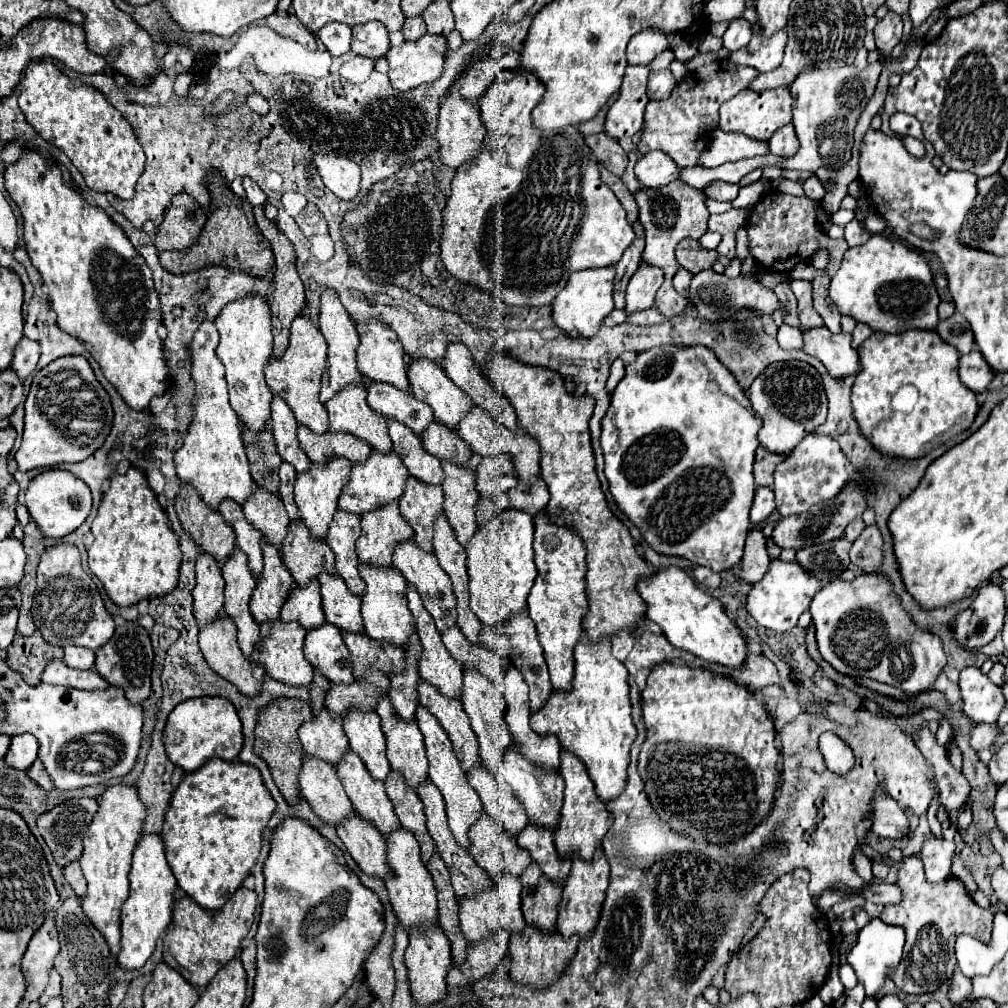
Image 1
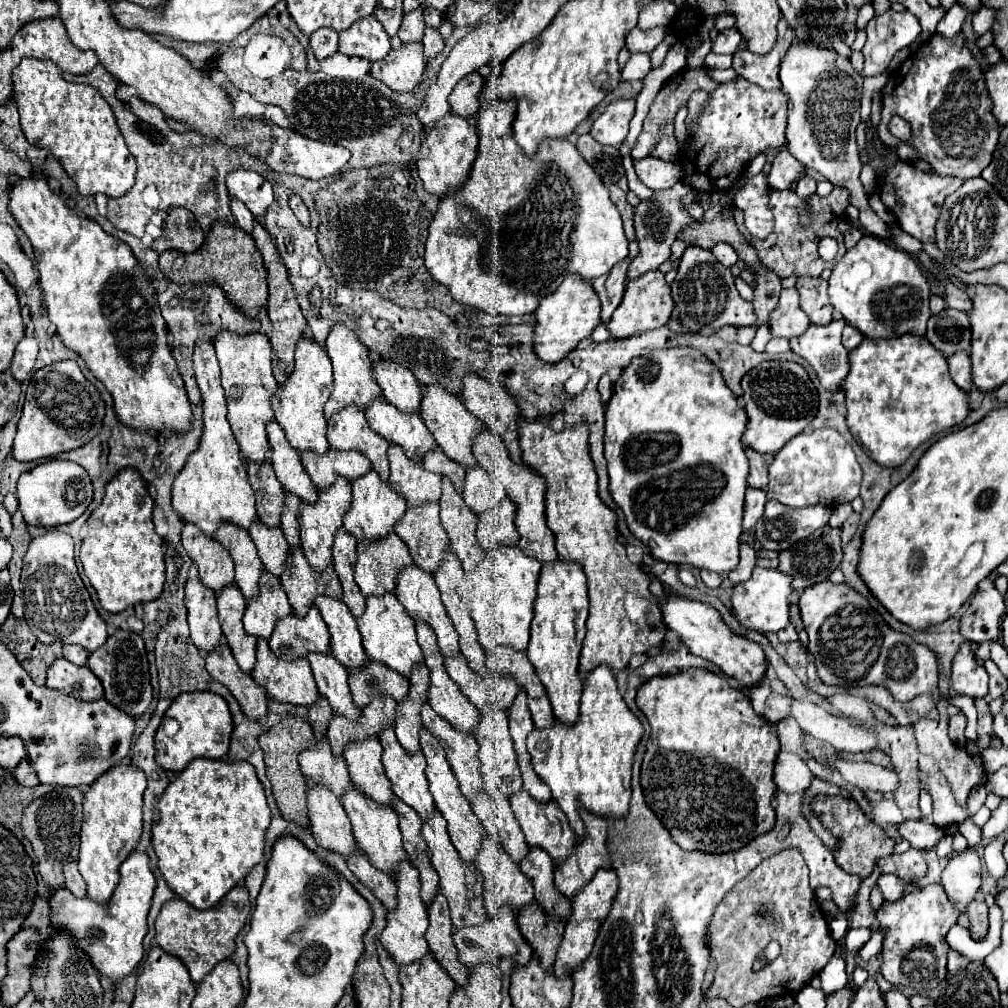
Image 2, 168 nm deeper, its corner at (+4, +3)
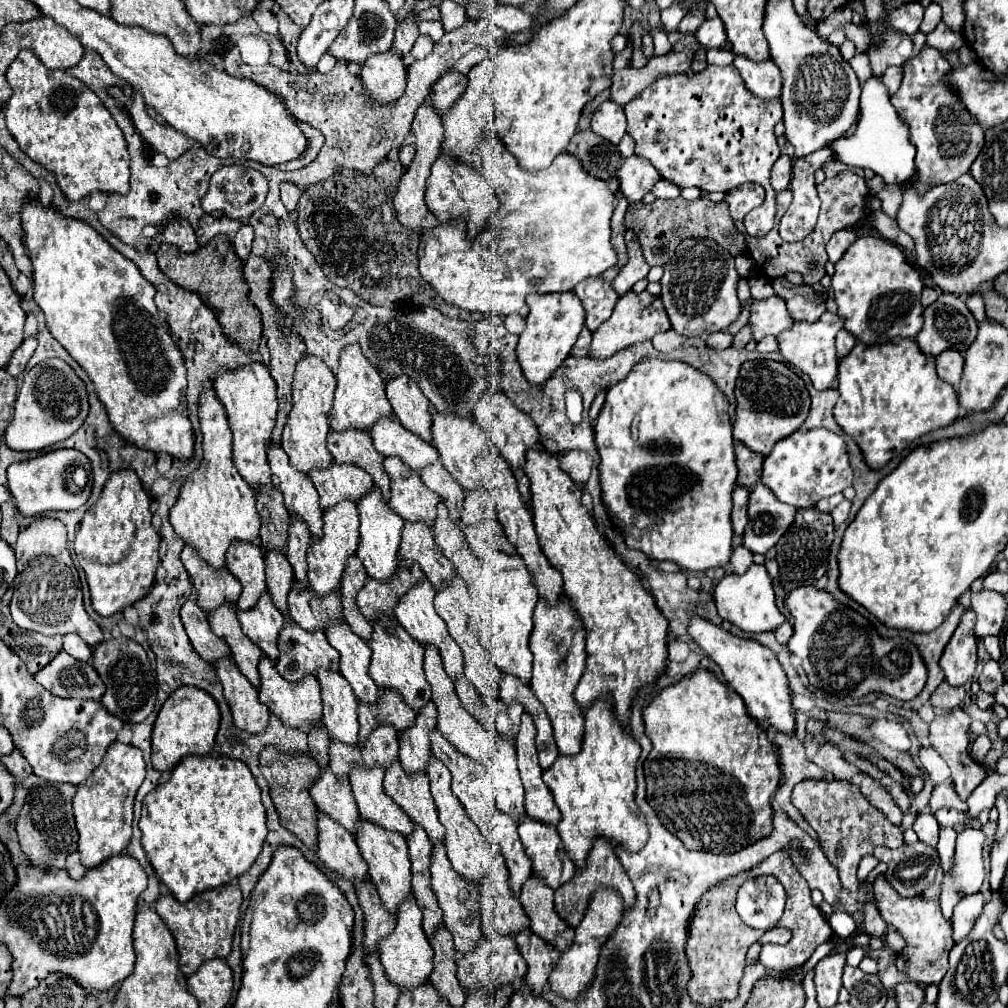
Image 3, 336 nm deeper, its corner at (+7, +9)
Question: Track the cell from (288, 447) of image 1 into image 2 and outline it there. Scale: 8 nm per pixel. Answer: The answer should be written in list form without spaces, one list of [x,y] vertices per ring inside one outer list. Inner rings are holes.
[[[268,421],[268,441],[272,447],[272,467],[282,487],[304,501],[316,501],[316,487],[300,463],[300,453],[290,447],[284,429]]]

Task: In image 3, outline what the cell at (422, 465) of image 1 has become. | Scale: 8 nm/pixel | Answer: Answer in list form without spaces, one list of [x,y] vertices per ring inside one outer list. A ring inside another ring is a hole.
[[[385,457],[385,471],[391,477],[391,511],[405,521],[423,521],[433,527],[439,495],[431,493],[421,477],[397,457]]]

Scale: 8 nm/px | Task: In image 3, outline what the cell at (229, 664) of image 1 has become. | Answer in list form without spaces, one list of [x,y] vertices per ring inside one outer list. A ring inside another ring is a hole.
[[[221,659],[215,667],[225,699],[231,707],[235,727],[253,735],[265,731],[269,723],[269,709],[265,709],[265,705],[259,701],[257,689],[243,677],[243,673],[239,673],[231,659]]]

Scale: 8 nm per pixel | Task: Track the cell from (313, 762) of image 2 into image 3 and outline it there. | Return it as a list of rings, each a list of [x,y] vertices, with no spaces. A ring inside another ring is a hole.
[[[323,769],[315,785],[311,787],[311,797],[321,813],[329,815],[351,835],[357,833],[357,825],[361,817],[349,781],[339,781],[329,769]]]

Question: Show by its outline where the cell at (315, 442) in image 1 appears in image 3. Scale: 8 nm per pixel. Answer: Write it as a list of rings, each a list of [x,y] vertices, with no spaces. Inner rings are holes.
[[[331,463],[331,467],[327,469],[315,469],[309,477],[319,493],[319,503],[323,511],[347,499],[357,503],[363,493],[369,493],[369,489],[375,487],[369,473],[353,465]]]

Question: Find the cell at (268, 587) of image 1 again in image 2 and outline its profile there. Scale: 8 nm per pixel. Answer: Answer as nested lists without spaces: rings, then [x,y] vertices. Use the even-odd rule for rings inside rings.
[[[264,571],[260,577],[260,591],[256,599],[250,599],[244,613],[244,629],[248,635],[270,639],[278,619],[290,615],[288,597],[276,579],[276,575]]]

